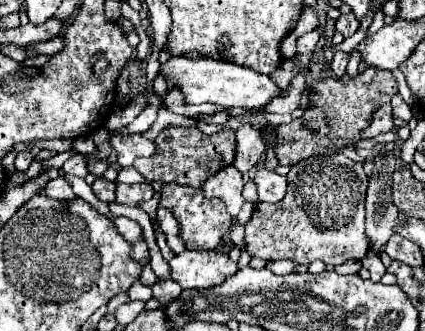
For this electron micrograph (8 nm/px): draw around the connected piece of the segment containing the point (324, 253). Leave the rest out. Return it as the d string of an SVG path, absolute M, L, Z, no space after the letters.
M342 153L300 161L290 167L288 193L282 203L256 203L250 221L244 225L246 253L264 261L292 259L300 265L320 259L334 267L350 259L364 259L370 251L364 223L366 185L368 177L362 165Z

